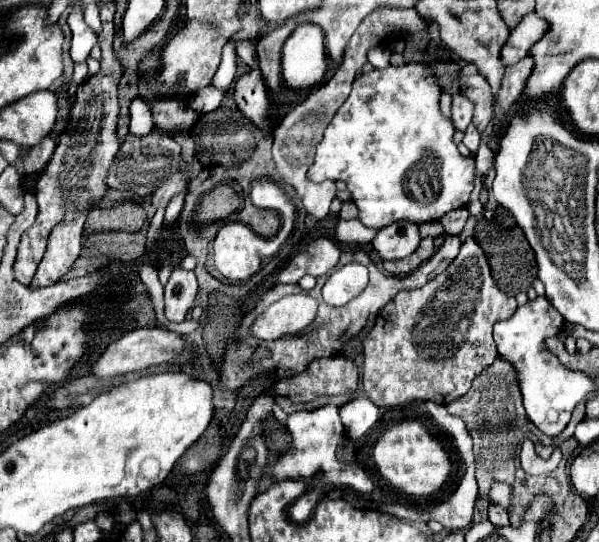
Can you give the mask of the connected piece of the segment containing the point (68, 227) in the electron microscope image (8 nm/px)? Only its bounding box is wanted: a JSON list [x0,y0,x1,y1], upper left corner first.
[31,207,89,287]

